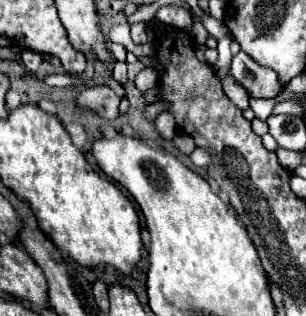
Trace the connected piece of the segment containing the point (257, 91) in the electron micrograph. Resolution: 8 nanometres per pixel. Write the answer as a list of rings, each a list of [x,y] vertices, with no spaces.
[[[239,51],[233,57],[231,77],[241,87],[247,89],[251,99],[275,99],[285,89],[285,83],[279,81],[279,75],[273,69],[259,65],[257,61],[253,61],[243,51]]]

